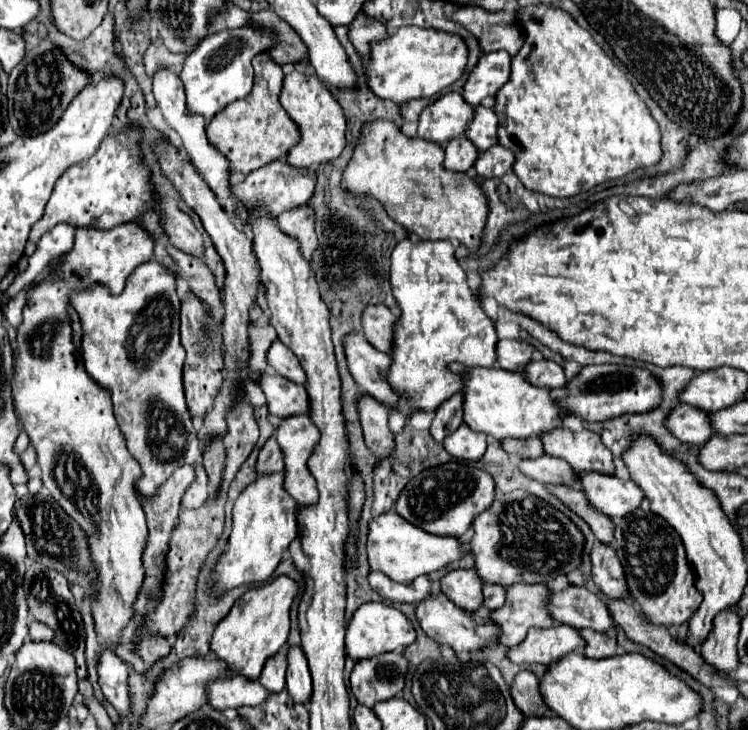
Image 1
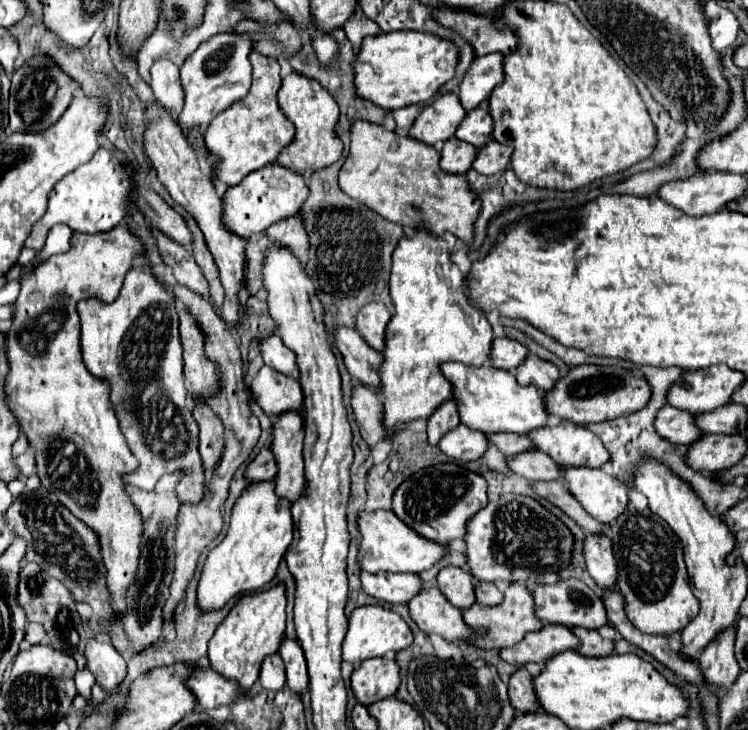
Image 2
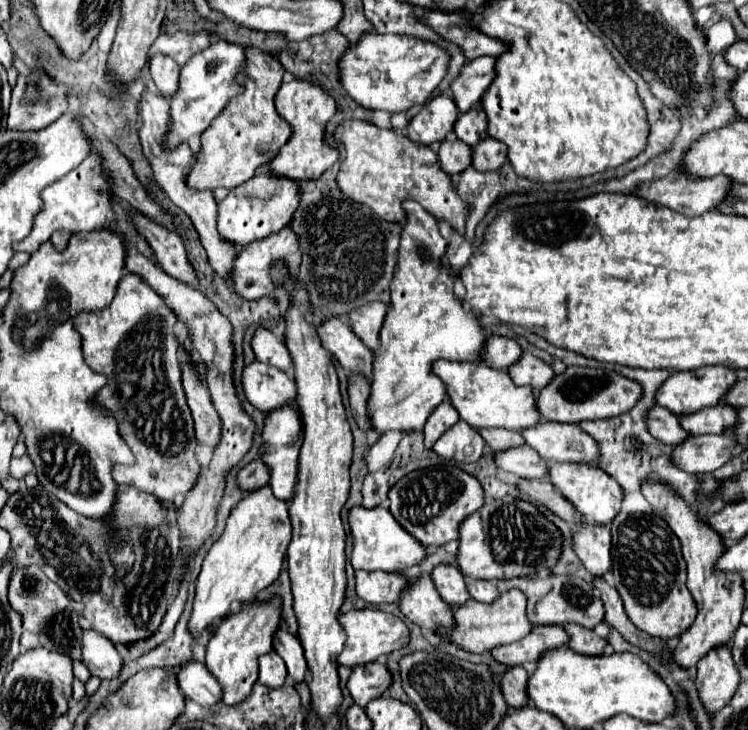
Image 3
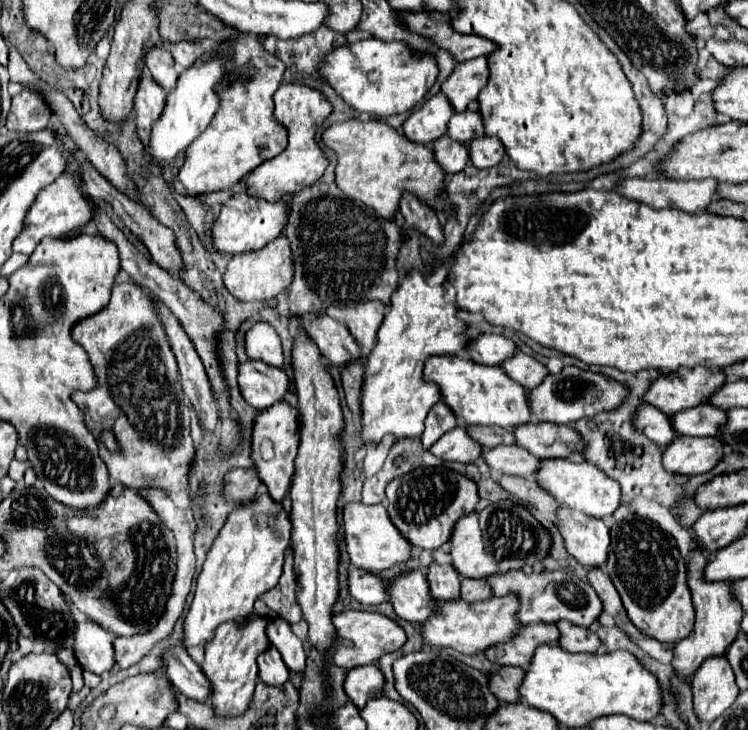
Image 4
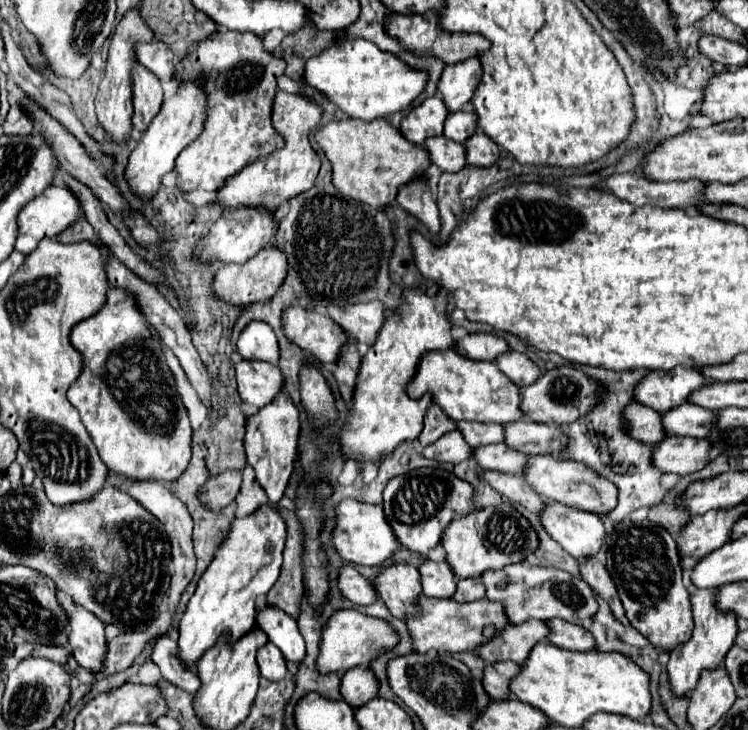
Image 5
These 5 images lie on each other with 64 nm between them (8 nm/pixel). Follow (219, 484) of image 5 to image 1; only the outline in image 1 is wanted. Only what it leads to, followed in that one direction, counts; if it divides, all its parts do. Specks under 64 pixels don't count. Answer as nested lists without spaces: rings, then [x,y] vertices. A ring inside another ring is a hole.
[[[276,436],[268,438],[264,448],[260,450],[256,470],[258,470],[258,474],[272,474],[272,472],[284,470],[284,454],[282,454],[282,448],[280,448]]]

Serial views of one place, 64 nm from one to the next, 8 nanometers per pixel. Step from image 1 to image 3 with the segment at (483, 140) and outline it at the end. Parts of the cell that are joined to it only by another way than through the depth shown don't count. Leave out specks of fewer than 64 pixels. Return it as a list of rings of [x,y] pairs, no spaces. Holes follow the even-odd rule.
[[[468,110],[464,112],[456,126],[454,126],[454,134],[470,144],[470,146],[476,146],[478,142],[482,142],[486,136],[488,136],[488,118],[486,118],[486,112],[484,110]]]

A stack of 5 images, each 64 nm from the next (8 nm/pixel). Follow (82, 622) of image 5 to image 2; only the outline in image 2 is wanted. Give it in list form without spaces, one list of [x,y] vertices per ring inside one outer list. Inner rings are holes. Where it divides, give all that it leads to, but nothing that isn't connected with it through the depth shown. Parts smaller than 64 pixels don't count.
[[[90,640],[86,646],[88,668],[94,672],[96,682],[106,694],[116,694],[120,682],[126,678],[126,660],[108,642]]]

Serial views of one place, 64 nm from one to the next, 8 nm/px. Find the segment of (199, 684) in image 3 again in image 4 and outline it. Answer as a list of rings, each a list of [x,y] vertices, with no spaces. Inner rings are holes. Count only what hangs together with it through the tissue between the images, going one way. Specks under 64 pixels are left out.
[[[176,646],[164,654],[164,664],[170,682],[188,698],[206,704],[212,694],[212,684],[202,668],[188,656],[186,648]]]

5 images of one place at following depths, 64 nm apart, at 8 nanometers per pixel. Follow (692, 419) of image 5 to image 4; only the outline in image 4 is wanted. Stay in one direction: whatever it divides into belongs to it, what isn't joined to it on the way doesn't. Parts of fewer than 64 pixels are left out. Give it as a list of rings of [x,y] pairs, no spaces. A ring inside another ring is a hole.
[[[712,404],[698,406],[698,410],[682,410],[672,418],[674,430],[682,436],[716,436],[726,422],[728,412]]]

